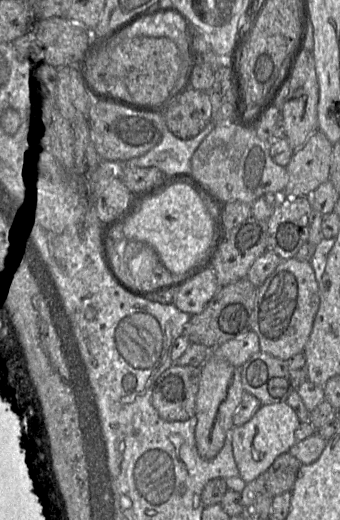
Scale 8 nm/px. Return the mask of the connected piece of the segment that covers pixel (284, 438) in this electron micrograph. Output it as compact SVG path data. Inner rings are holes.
M280 402L261 405L247 423L234 426L229 437L239 476L249 483L263 474L278 456L289 452L297 442L295 432L300 423L292 407L286 402Z

